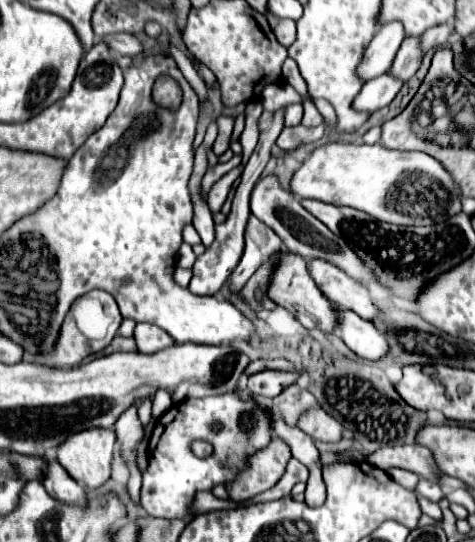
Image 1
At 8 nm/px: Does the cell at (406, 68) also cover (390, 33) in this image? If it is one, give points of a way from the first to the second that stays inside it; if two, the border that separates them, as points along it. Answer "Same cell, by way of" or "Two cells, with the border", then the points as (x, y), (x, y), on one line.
Two cells, with the border (387, 73), (389, 68), (392, 68), (393, 60), (406, 37)

